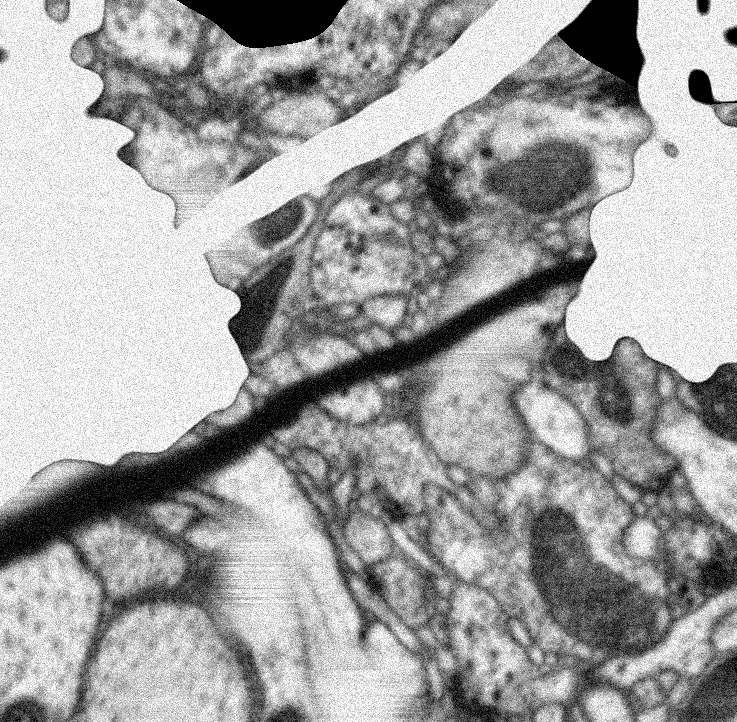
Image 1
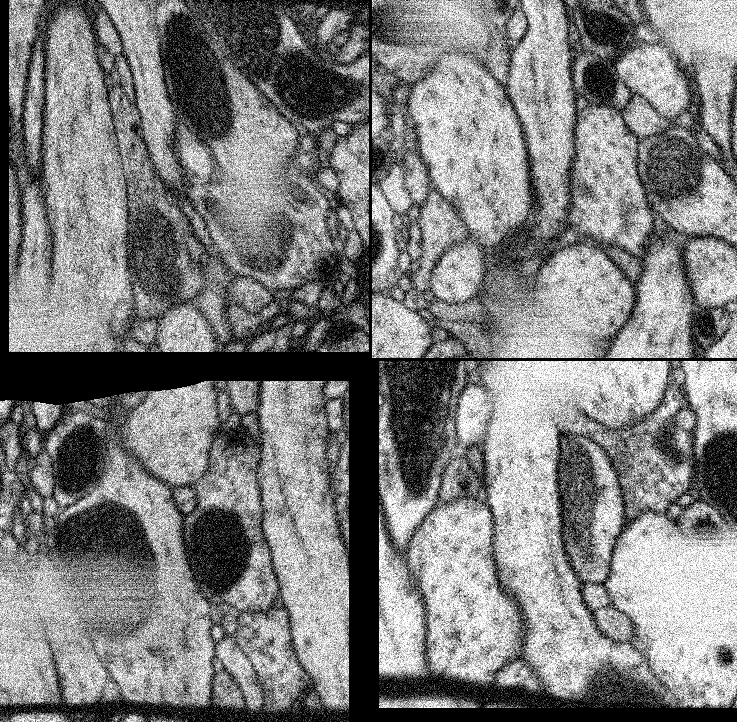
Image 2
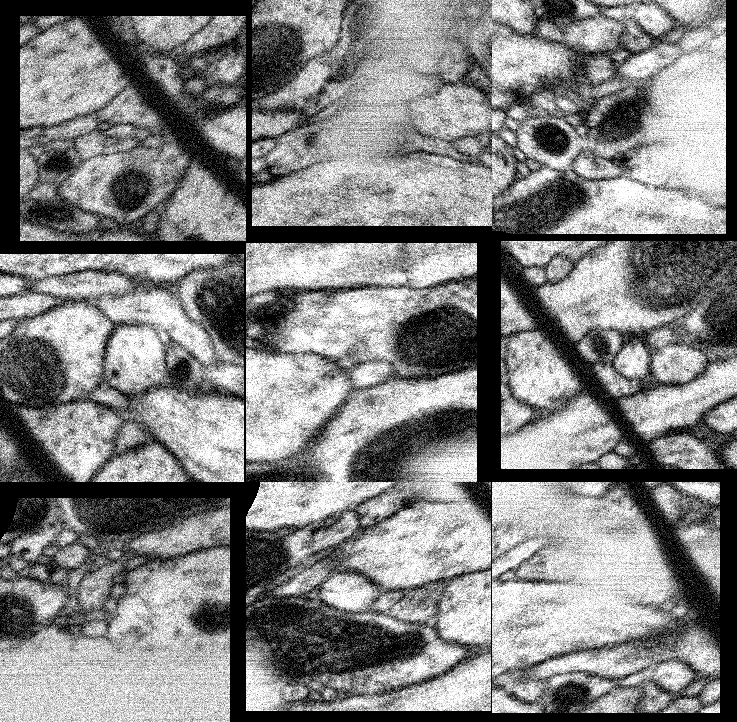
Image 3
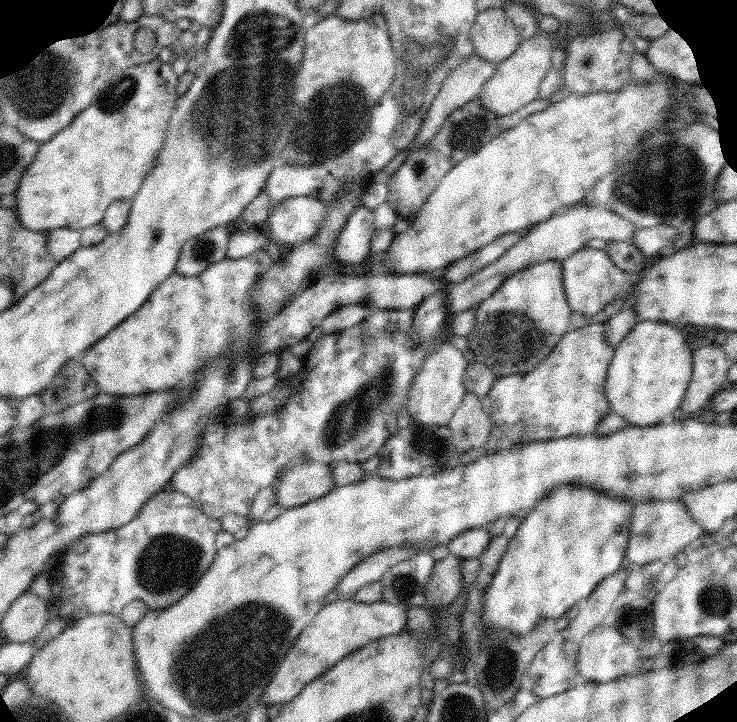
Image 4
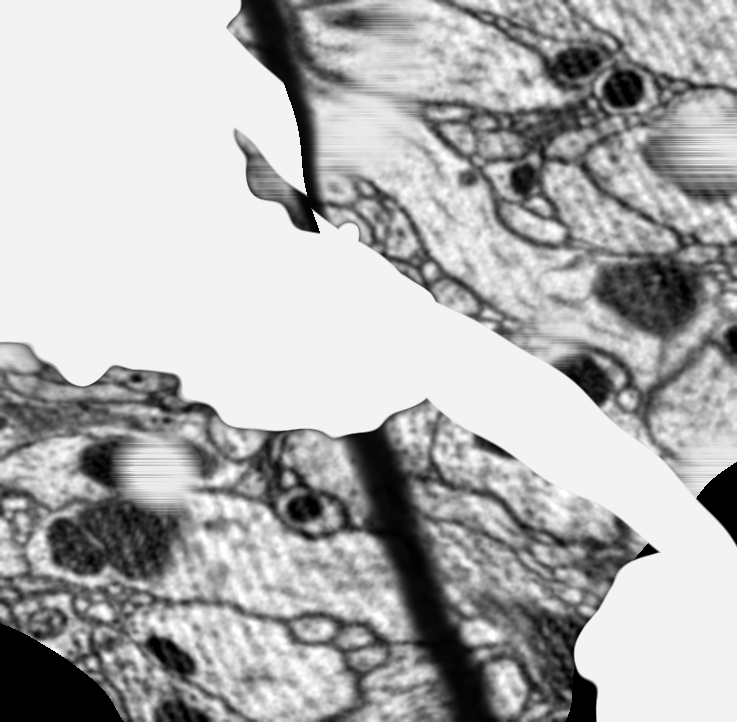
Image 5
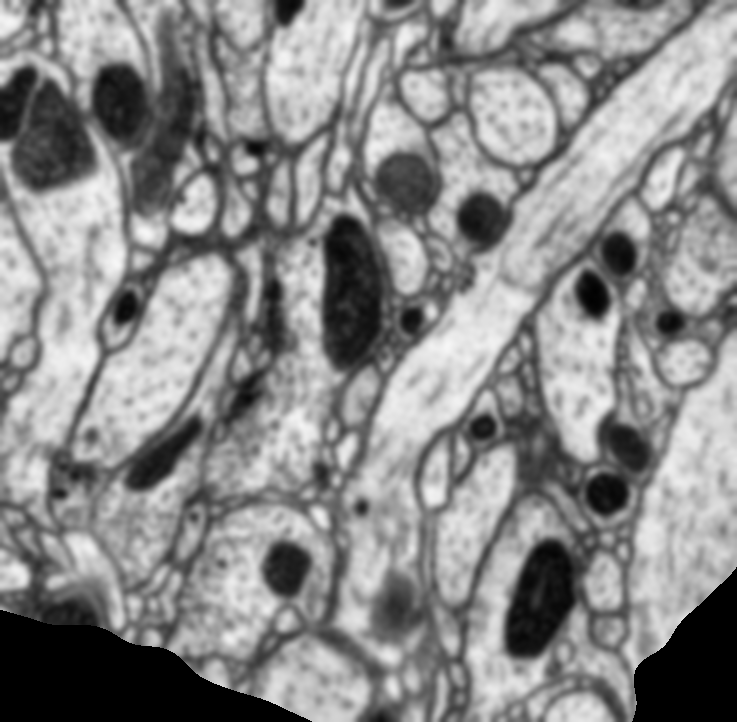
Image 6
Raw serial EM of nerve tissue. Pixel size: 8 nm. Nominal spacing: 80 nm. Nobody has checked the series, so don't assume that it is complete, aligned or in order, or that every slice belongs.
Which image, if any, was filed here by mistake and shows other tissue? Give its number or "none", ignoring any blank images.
1

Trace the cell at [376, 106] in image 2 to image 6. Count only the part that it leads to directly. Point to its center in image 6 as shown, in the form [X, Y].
[683, 360]

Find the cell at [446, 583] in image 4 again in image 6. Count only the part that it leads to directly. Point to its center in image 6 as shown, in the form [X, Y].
[511, 393]

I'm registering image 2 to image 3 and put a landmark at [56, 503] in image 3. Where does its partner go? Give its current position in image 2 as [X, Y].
[83, 500]

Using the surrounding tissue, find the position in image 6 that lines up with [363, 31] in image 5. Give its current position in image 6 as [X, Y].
[584, 290]

